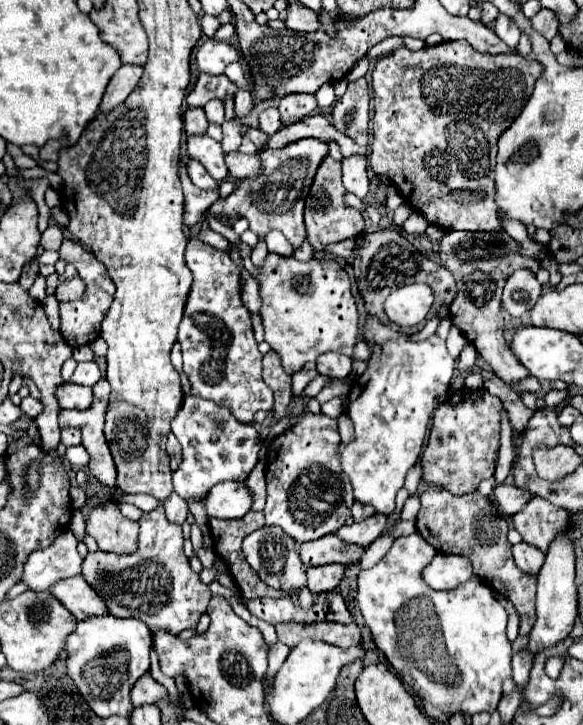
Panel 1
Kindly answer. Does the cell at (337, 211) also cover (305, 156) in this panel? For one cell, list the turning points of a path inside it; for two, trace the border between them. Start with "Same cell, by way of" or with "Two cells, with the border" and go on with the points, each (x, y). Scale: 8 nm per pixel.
Two cells, with the border (307, 238), (304, 221), (305, 202), (316, 173), (322, 166), (324, 159), (327, 159), (329, 156)

